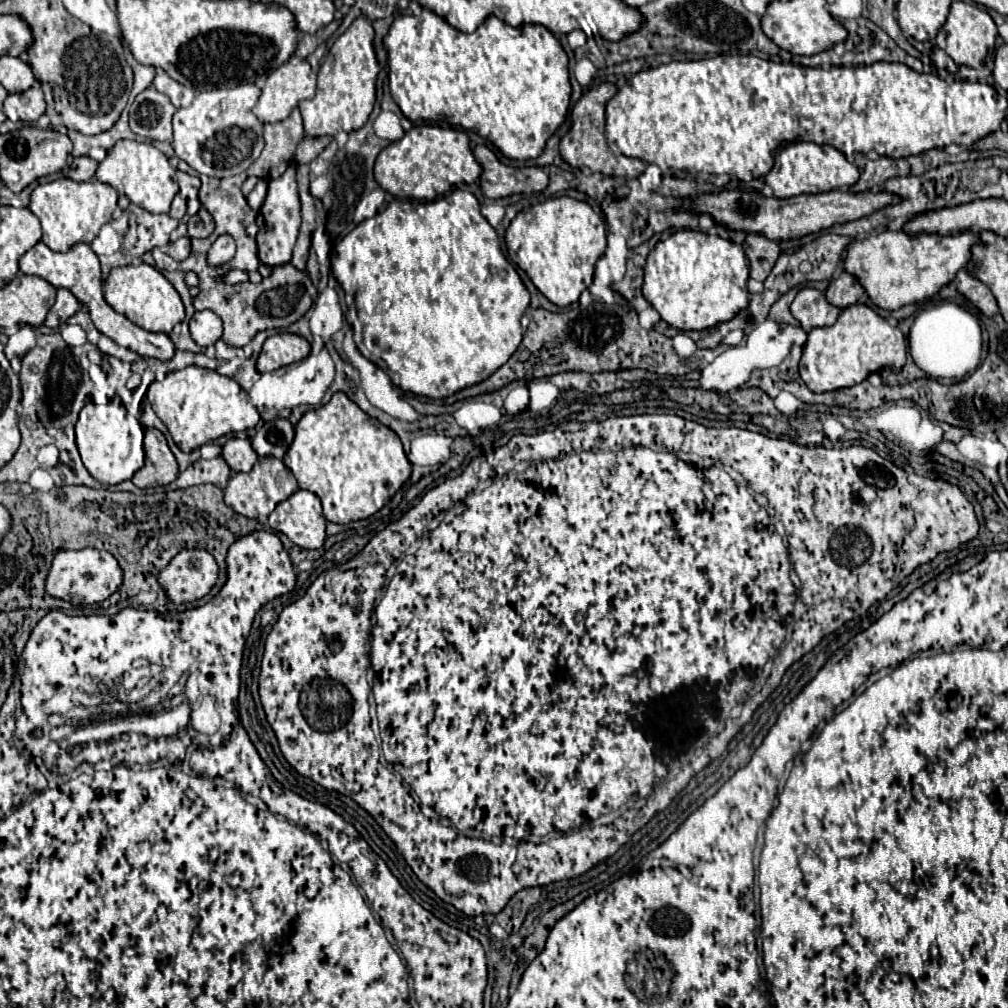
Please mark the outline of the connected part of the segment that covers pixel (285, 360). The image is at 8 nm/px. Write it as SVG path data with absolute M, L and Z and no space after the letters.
M277 333L263 343L257 373L277 371L279 367L303 361L311 353L311 345L307 339L293 333Z

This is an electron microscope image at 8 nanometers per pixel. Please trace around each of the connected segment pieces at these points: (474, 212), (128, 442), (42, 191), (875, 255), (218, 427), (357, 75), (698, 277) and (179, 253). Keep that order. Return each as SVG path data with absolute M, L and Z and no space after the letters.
M455 189L449 193L449 197L441 197L435 201L401 201L395 199L391 201L385 211L377 213L371 219L365 219L359 223L351 233L345 236L345 239L333 249L331 255L331 271L335 275L340 286L347 296L353 296L357 303L357 313L359 320L349 320L348 312L346 319L353 331L353 339L359 349L359 353L375 363L379 369L383 369L391 383L399 387L401 391L409 391L415 395L425 395L431 399L445 399L465 387L471 387L475 383L481 383L489 375L493 375L501 365L505 365L515 349L519 347L523 339L523 327L521 326L521 317L525 309L529 307L529 291L525 289L519 273L515 267L505 259L501 247L499 247L499 237L497 231L487 223L487 219L481 215L479 201L473 193Z
M87 403L79 413L75 433L77 433L77 447L81 453L83 465L87 467L91 477L97 479L99 483L117 485L125 479L131 479L135 471L143 467L145 430L135 417L131 417L125 411L121 403L119 405L117 403L107 403L107 405Z
M67 177L37 185L29 203L29 209L39 217L43 227L41 241L51 251L67 251L75 243L91 243L99 235L99 229L111 221L115 207L117 191L111 185L101 183L97 179L79 183Z
M881 231L865 241L849 243L845 251L845 271L861 281L877 307L893 311L937 295L943 285L953 281L959 269L969 265L975 245L983 245L983 241L971 231L947 237L925 231L913 237L905 231Z
M185 367L167 373L163 381L153 381L149 385L147 399L183 453L191 453L227 433L247 431L259 421L259 413L249 403L247 391L243 391L235 379L203 367Z
M361 15L329 49L329 55L325 57L319 69L317 95L313 99L299 103L305 133L311 137L319 135L335 137L339 131L351 133L361 129L367 123L375 105L377 73L379 63L373 51L373 27L371 21Z
M677 231L667 239L661 239L655 249L647 257L645 265L645 283L643 297L659 311L661 319L679 331L703 331L711 329L719 323L731 321L741 309L749 303L749 267L747 257L743 255L743 247L721 239L719 235L707 235L701 231Z
M181 237L181 239L173 241L173 243L169 243L167 253L169 253L175 261L187 259L187 255L191 253L191 239L189 239L189 237Z

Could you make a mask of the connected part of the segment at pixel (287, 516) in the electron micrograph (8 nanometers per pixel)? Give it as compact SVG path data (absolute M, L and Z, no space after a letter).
M297 491L269 515L269 527L287 535L301 549L323 547L325 525L321 501L311 491Z

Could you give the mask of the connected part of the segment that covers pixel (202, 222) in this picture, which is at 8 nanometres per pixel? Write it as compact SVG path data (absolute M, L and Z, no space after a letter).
M199 209L199 213L189 219L187 227L189 227L189 237L193 237L193 239L205 239L205 237L209 237L213 233L215 223L213 223L211 215L205 209Z

